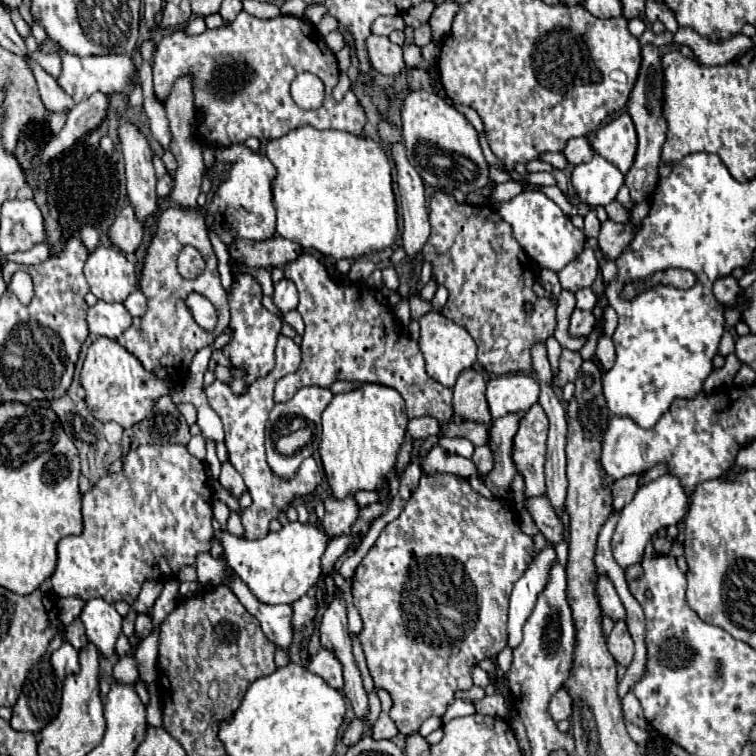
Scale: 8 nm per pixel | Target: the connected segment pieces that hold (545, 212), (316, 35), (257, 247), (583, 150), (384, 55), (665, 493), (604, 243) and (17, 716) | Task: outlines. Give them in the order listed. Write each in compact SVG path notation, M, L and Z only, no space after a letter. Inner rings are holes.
M520 193L512 201L494 205L498 213L512 225L512 233L518 243L528 251L528 255L542 267L550 271L560 271L564 265L574 261L584 249L584 233L576 229L570 217L544 193Z
M240 11L232 23L226 23L220 29L208 29L202 35L186 35L184 29L178 29L162 37L160 43L156 45L154 59L152 59L152 73L154 73L154 97L160 103L168 99L168 93L172 91L172 85L176 83L178 77L192 77L192 93L194 93L196 115L198 115L194 137L198 143L206 143L218 149L234 143L242 143L248 137L276 139L304 123L310 123L316 129L342 129L354 135L362 135L362 129L366 123L364 107L360 105L360 99L356 97L354 91L348 91L340 103L332 99L332 89L338 83L336 57L326 47L320 31L314 25L310 25L306 19L300 19L294 15L258 19L246 11ZM302 71L312 71L326 85L324 105L316 111L300 109L290 95L290 83Z
M276 235L272 239L254 243L254 241L234 241L230 247L230 255L236 261L242 261L248 267L278 267L284 269L288 261L296 261L304 249L294 241L284 241L284 237Z
M574 137L574 139L568 141L568 145L564 149L564 155L566 155L568 163L578 165L578 163L590 161L592 155L594 155L594 151L592 151L592 147L590 147L590 143L588 143L586 137Z
M370 35L368 53L372 67L382 75L398 75L406 67L402 59L402 47L392 43L388 37Z
M662 475L656 481L642 485L636 493L636 497L622 509L620 521L616 525L616 531L612 535L612 553L616 563L622 569L628 569L634 563L640 563L640 557L644 555L644 547L650 541L650 537L668 525L676 525L686 515L688 495L684 493L682 485L672 475Z
M606 221L602 223L600 229L600 251L608 257L608 259L618 259L620 253L630 245L632 237L636 233L636 225L632 223L616 223L616 221Z
M58 633L58 635L50 641L44 659L30 669L30 673L28 673L28 677L26 677L26 681L24 681L22 693L20 693L18 701L16 701L16 705L12 707L12 719L10 719L12 729L38 733L38 731L42 731L42 729L56 717L56 713L58 713L58 709L60 709L60 697L62 697L62 679L56 677L56 673L54 673L54 669L52 669L52 665L50 665L50 655L62 645L62 641L64 641L64 639L62 639L62 635Z

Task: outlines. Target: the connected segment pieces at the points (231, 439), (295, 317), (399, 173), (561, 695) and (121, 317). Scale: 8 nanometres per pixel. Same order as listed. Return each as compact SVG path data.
M280 335L278 337L278 345L276 345L276 367L264 377L254 381L248 387L248 393L242 393L240 397L236 397L232 393L232 389L220 381L214 381L208 389L206 389L206 399L210 403L210 407L218 413L218 417L222 419L224 425L224 443L228 449L228 461L236 467L236 471L242 475L248 493L252 495L252 505L242 509L242 525L244 525L244 537L248 539L260 539L268 535L268 523L272 519L278 519L280 513L286 513L292 499L294 497L304 497L310 495L322 481L322 475L318 471L318 465L312 457L304 459L298 473L294 475L294 479L290 481L282 481L276 475L272 475L268 463L266 463L266 455L264 455L264 431L266 431L266 423L268 423L268 413L274 407L274 385L280 377L288 375L288 373L296 373L296 369L300 369L300 347Z
M296 309L288 311L288 313L286 313L286 317L284 317L284 321L286 321L286 323L290 323L290 325L296 329L296 333L298 333L298 335L302 335L302 333L304 333L304 321L302 321L302 317L300 317L300 313L298 313Z
M382 119L382 123L378 123L378 135L380 135L380 141L388 143L388 147L392 151L392 159L394 159L394 165L396 165L396 183L398 183L398 193L400 193L400 203L402 203L402 219L404 219L402 245L404 245L408 257L414 257L414 255L420 253L420 249L424 247L424 243L430 235L428 209L426 209L426 197L424 197L424 183L422 183L420 175L416 173L416 169L406 159L406 149L402 145L402 133L398 131L398 127L394 123Z
M558 689L552 695L552 701L548 703L548 713L550 713L550 717L554 721L562 721L562 719L570 717L570 713L572 713L572 699L570 699L570 695L564 689Z
M98 301L88 309L88 329L94 337L110 337L118 339L132 323L130 313L122 303L106 303Z

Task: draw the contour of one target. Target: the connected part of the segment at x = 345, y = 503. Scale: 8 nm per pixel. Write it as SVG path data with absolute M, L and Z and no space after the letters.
M330 497L324 501L326 515L322 519L322 527L330 537L346 535L348 529L352 529L352 521L356 521L358 507L352 497L346 497L342 501Z

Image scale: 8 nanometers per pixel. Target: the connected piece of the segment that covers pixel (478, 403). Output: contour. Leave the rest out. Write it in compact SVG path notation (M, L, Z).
M470 367L462 371L454 385L454 415L464 419L464 421L480 421L480 423L490 423L490 411L488 403L484 397L486 391L486 381L480 375L478 367Z

